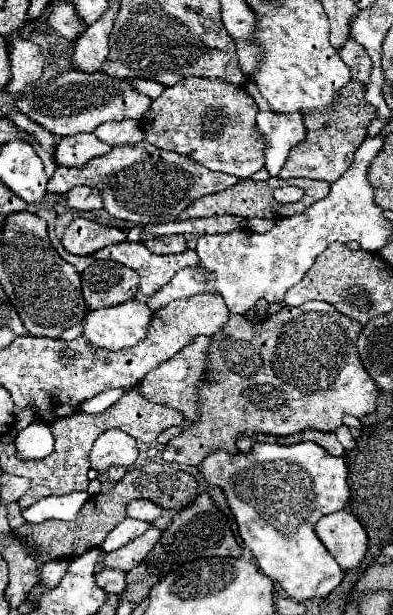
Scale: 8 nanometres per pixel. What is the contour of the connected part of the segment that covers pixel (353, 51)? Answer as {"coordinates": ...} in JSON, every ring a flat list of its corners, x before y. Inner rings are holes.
{"coordinates":[[350,39,346,43,346,47,342,47,340,59,352,69,352,79,360,81,362,85,370,83,370,71,372,71,372,61,366,53,366,49,362,45,358,45,354,39]]}

